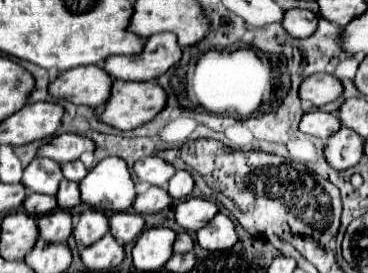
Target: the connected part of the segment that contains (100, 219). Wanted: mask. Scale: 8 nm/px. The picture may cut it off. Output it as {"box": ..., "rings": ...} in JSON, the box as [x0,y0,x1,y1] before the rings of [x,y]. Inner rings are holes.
{"box":[72,208,108,248],"rings":[[[88,208],[88,210],[80,212],[72,236],[78,244],[78,248],[82,248],[82,246],[88,246],[88,244],[94,244],[96,240],[100,240],[106,232],[108,232],[108,218],[102,212]]]}

